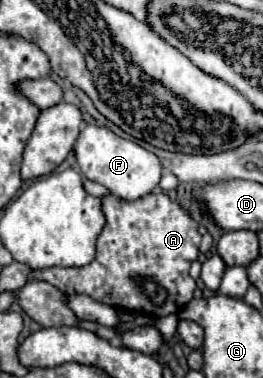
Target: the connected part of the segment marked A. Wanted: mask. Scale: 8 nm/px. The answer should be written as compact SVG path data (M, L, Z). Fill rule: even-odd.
M148 193L136 201L118 201L102 197L106 213L106 229L98 239L96 259L86 267L48 267L28 273L30 281L46 281L70 295L88 295L122 313L144 313L166 317L180 313L194 295L196 281L188 275L190 263L198 259L200 233L198 223L166 193ZM142 279L150 279L158 289L166 291L166 303L156 305L146 295Z

